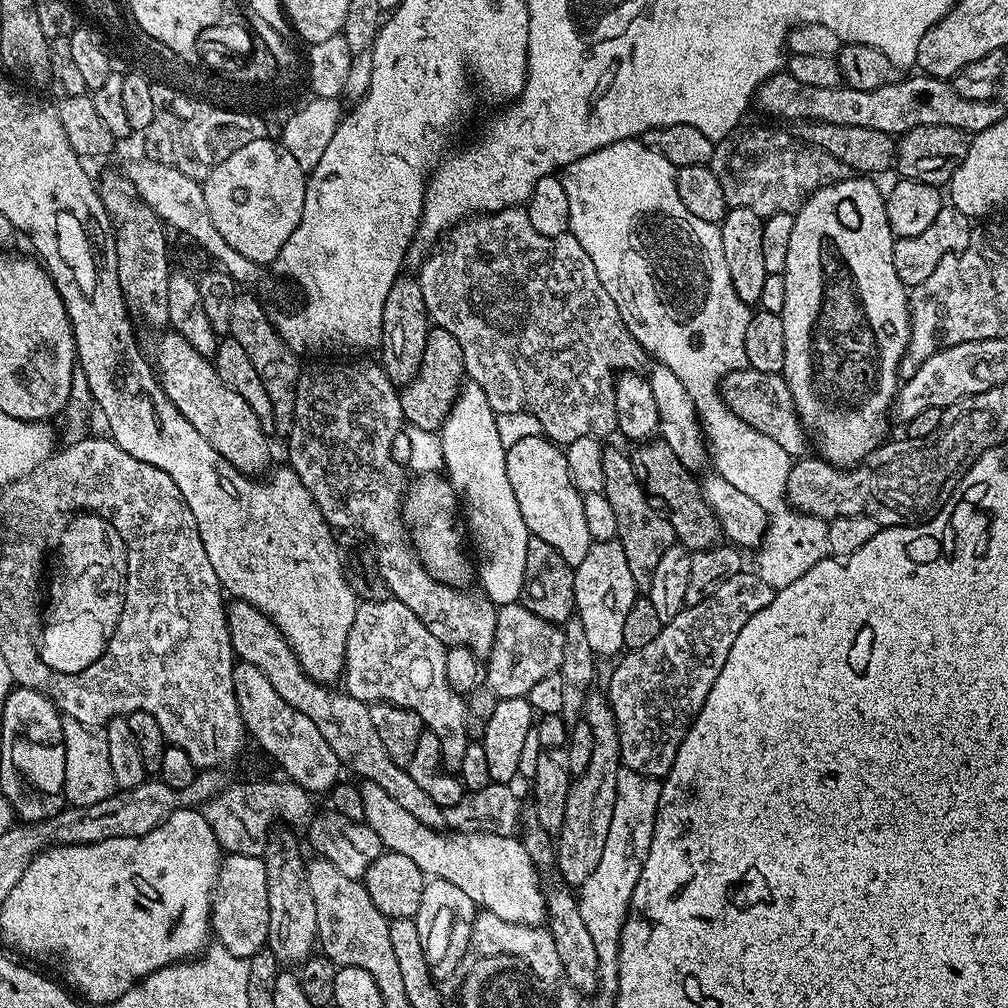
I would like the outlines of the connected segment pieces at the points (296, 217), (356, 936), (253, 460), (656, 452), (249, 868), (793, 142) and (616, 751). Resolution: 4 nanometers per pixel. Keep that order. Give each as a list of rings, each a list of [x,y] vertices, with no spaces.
[[[265,138],[263,140],[255,140],[250,142],[250,146],[242,146],[242,150],[234,150],[234,154],[230,154],[230,158],[226,158],[226,162],[222,162],[218,166],[214,166],[214,170],[202,181],[204,188],[207,209],[210,210],[211,221],[214,222],[214,227],[225,238],[226,244],[232,246],[234,250],[242,254],[245,258],[251,256],[268,256],[274,262],[278,258],[278,254],[282,250],[282,246],[286,246],[286,238],[290,238],[290,234],[294,234],[294,230],[298,226],[298,222],[302,218],[302,206],[306,198],[306,186],[308,185],[305,179],[306,173],[298,164],[297,159],[293,157],[288,150],[286,150],[280,142],[272,138]]]
[[[319,858],[309,859],[307,865],[310,895],[314,897],[314,911],[318,914],[319,951],[339,967],[358,966],[358,970],[366,970],[366,974],[378,982],[378,990],[385,1002],[406,1001],[402,973],[390,943],[388,917],[374,906],[361,881],[346,878],[346,874],[341,874],[330,862]]]
[[[171,330],[163,335],[156,344],[154,368],[166,398],[170,398],[182,418],[186,418],[186,422],[190,422],[190,426],[194,426],[194,430],[198,430],[198,434],[202,434],[202,438],[206,438],[206,442],[210,442],[210,446],[214,446],[214,450],[218,450],[218,454],[230,462],[230,466],[250,477],[267,473],[272,448],[264,433],[265,425],[258,414],[250,410],[246,398],[223,384],[216,373],[215,363],[209,357],[198,354],[198,350],[194,350],[186,338]]]
[[[653,438],[637,443],[630,455],[634,474],[649,497],[662,509],[670,522],[677,541],[692,552],[704,551],[719,545],[722,540],[720,523],[704,501],[704,492],[700,489],[700,480],[694,472],[678,460],[677,455],[661,438]]]
[[[225,855],[220,861],[216,891],[212,893],[211,935],[230,954],[247,960],[267,945],[270,930],[270,897],[266,894],[263,856]]]
[[[747,126],[736,129],[726,138],[717,141],[713,145],[708,165],[714,176],[718,178],[723,197],[726,198],[729,207],[751,210],[763,220],[778,213],[795,215],[804,201],[817,189],[849,179],[852,174],[850,168],[821,148],[805,144],[786,132],[772,132],[768,128],[747,128]]]
[[[592,690],[585,698],[583,723],[594,730],[594,751],[590,757],[590,766],[581,776],[575,777],[571,781],[569,798],[566,799],[565,822],[559,830],[554,840],[556,850],[555,871],[560,871],[559,879],[569,886],[579,886],[594,874],[598,862],[602,862],[602,846],[606,846],[606,834],[610,834],[610,818],[614,818],[614,806],[616,805],[616,787],[618,778],[616,777],[622,770],[620,762],[620,739],[618,738],[618,726],[615,722],[615,715],[612,713],[612,706],[607,695],[603,691]]]

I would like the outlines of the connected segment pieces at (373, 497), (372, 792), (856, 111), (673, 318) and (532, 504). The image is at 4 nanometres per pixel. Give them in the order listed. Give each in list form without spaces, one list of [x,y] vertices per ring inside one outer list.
[[[363,359],[353,360],[356,360],[353,364],[312,364],[309,368],[308,365],[301,367],[296,387],[294,422],[292,431],[286,436],[287,463],[298,474],[302,486],[310,490],[314,502],[322,510],[322,518],[326,518],[333,530],[356,532],[352,534],[359,534],[371,541],[391,599],[414,610],[414,614],[422,618],[422,626],[426,626],[426,630],[430,630],[438,642],[448,648],[466,646],[475,656],[487,658],[494,646],[497,606],[484,594],[475,596],[472,590],[452,588],[449,584],[438,582],[420,563],[402,519],[404,494],[410,480],[404,477],[405,465],[394,462],[394,454],[390,454],[394,434],[398,434],[405,423],[400,393],[379,363],[363,364],[360,361]]]
[[[364,782],[359,785],[359,790],[363,823],[378,834],[387,851],[406,854],[406,858],[414,861],[414,866],[418,866],[425,877],[458,886],[458,890],[463,890],[475,902],[477,909],[498,914],[498,918],[505,922],[537,926],[545,923],[548,901],[542,888],[540,892],[541,873],[530,854],[526,854],[521,839],[515,835],[437,830],[423,825],[405,807],[398,806],[382,787]]]
[[[781,70],[756,91],[754,104],[766,115],[777,116],[780,120],[830,122],[834,126],[866,126],[866,130],[882,130],[890,137],[909,132],[918,126],[950,126],[975,134],[994,126],[994,122],[1006,114],[1005,105],[999,99],[962,98],[948,80],[915,75],[909,80],[908,77],[901,78],[893,84],[878,86],[878,90],[858,90],[847,86],[802,86],[798,78]]]
[[[636,138],[619,140],[610,146],[602,146],[598,150],[594,150],[592,154],[586,154],[584,158],[570,162],[562,172],[562,179],[566,186],[566,199],[570,202],[568,232],[574,238],[578,238],[578,246],[582,246],[582,250],[586,250],[586,254],[590,254],[590,262],[594,262],[594,270],[598,270],[598,282],[602,282],[602,286],[606,286],[606,294],[610,294],[610,298],[614,298],[614,306],[618,306],[618,314],[622,314],[622,322],[626,322],[632,337],[641,344],[649,357],[656,356],[652,358],[665,364],[678,376],[687,393],[690,394],[690,398],[696,403],[704,438],[707,440],[710,461],[712,460],[713,466],[716,467],[713,468],[715,475],[726,478],[726,482],[730,482],[730,486],[734,486],[734,490],[742,490],[742,494],[754,498],[754,502],[758,502],[758,506],[762,506],[762,510],[766,510],[768,529],[764,535],[764,541],[755,553],[757,556],[754,571],[757,576],[762,578],[762,582],[766,582],[766,586],[779,590],[790,586],[790,582],[798,582],[798,578],[802,578],[802,574],[806,574],[806,570],[810,570],[810,566],[818,566],[820,560],[829,559],[829,521],[820,520],[817,516],[808,516],[805,512],[798,512],[788,503],[788,497],[784,495],[784,491],[786,490],[786,478],[790,478],[790,470],[794,463],[793,457],[788,456],[786,450],[782,450],[782,446],[778,446],[778,442],[774,442],[774,438],[754,430],[754,426],[750,426],[738,414],[730,411],[726,406],[724,397],[718,394],[724,377],[729,376],[731,372],[739,372],[740,369],[748,367],[746,326],[750,326],[753,309],[749,305],[743,304],[738,298],[738,294],[734,294],[734,282],[730,282],[730,270],[726,267],[726,254],[722,250],[722,234],[719,227],[710,222],[702,222],[702,218],[694,218],[694,214],[690,214],[690,210],[686,210],[686,206],[682,206],[682,202],[678,199],[677,171],[671,162],[662,158],[662,154],[658,154],[653,148],[648,148]]]
[[[545,435],[522,438],[522,442],[514,442],[514,446],[507,449],[505,458],[510,487],[531,535],[550,542],[575,570],[594,541],[583,514],[584,497],[572,484],[564,448],[553,444]]]

